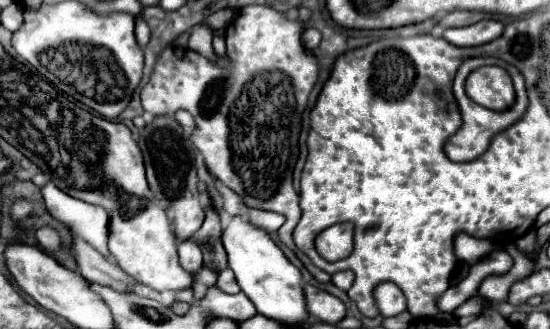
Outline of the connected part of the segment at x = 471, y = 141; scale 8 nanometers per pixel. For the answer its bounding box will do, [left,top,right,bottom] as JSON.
[444,56,528,162]

